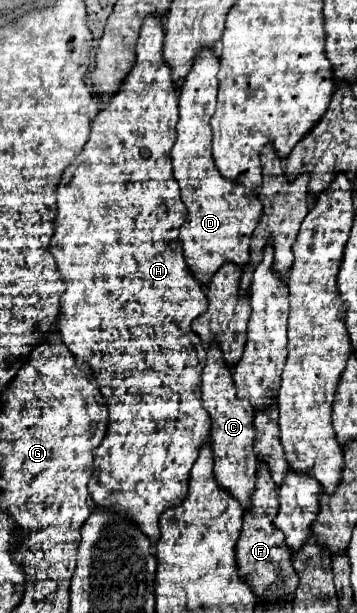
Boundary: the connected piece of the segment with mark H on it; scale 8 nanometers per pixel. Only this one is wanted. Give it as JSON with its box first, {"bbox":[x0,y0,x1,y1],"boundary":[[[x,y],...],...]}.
{"bbox":[50,16,210,544],"boundary":[[[148,16],[144,20],[144,26],[142,26],[142,32],[138,38],[136,64],[134,64],[132,72],[122,82],[120,92],[108,100],[106,110],[98,112],[98,116],[92,122],[90,140],[86,142],[82,154],[76,156],[74,164],[68,166],[64,176],[62,176],[62,182],[60,182],[58,192],[56,192],[58,194],[58,214],[54,220],[54,236],[50,240],[50,252],[56,258],[62,280],[66,282],[66,292],[60,298],[60,320],[58,320],[58,330],[60,330],[62,342],[74,354],[78,364],[90,364],[88,366],[90,374],[92,374],[94,382],[98,384],[98,388],[106,400],[108,416],[110,416],[110,424],[108,424],[108,432],[104,436],[104,442],[100,448],[94,450],[94,474],[92,474],[90,484],[88,484],[90,496],[92,496],[96,508],[116,508],[116,512],[120,512],[128,520],[132,520],[138,528],[142,528],[142,532],[152,540],[152,544],[156,544],[156,540],[160,538],[160,530],[158,530],[160,514],[176,504],[182,504],[182,500],[188,494],[188,480],[190,480],[192,464],[196,462],[202,444],[206,444],[210,440],[210,416],[202,408],[202,400],[200,400],[200,374],[202,374],[202,368],[206,364],[206,348],[204,348],[202,340],[188,326],[180,328],[180,324],[176,322],[176,320],[184,320],[184,324],[190,324],[194,318],[202,316],[206,312],[206,296],[204,296],[202,286],[194,280],[194,276],[190,274],[190,270],[184,262],[184,250],[180,248],[180,238],[178,238],[180,224],[184,224],[184,220],[186,220],[186,206],[180,200],[178,182],[172,176],[172,162],[170,162],[170,150],[176,142],[178,90],[172,86],[170,68],[162,60],[162,42],[164,42],[164,28],[162,28],[160,20],[154,16]]]}

